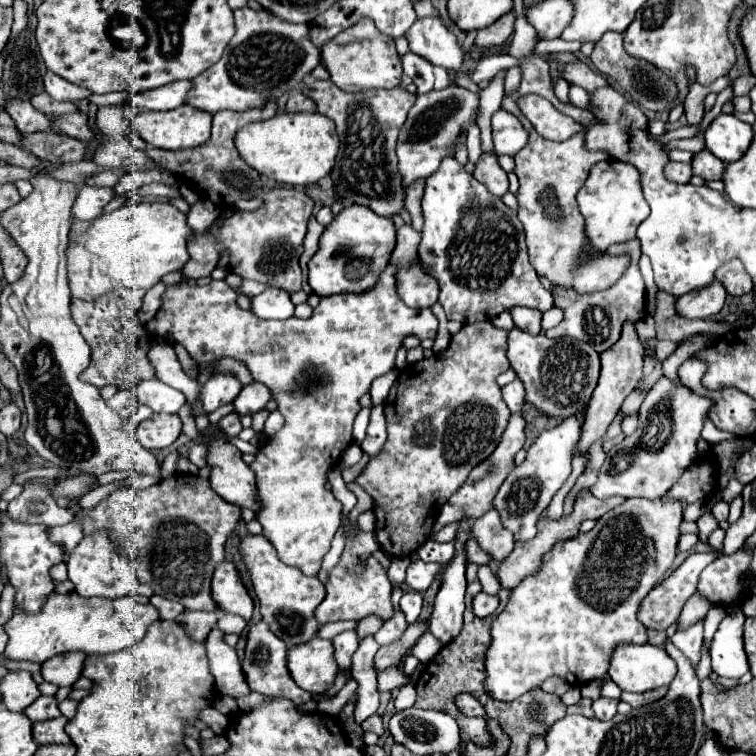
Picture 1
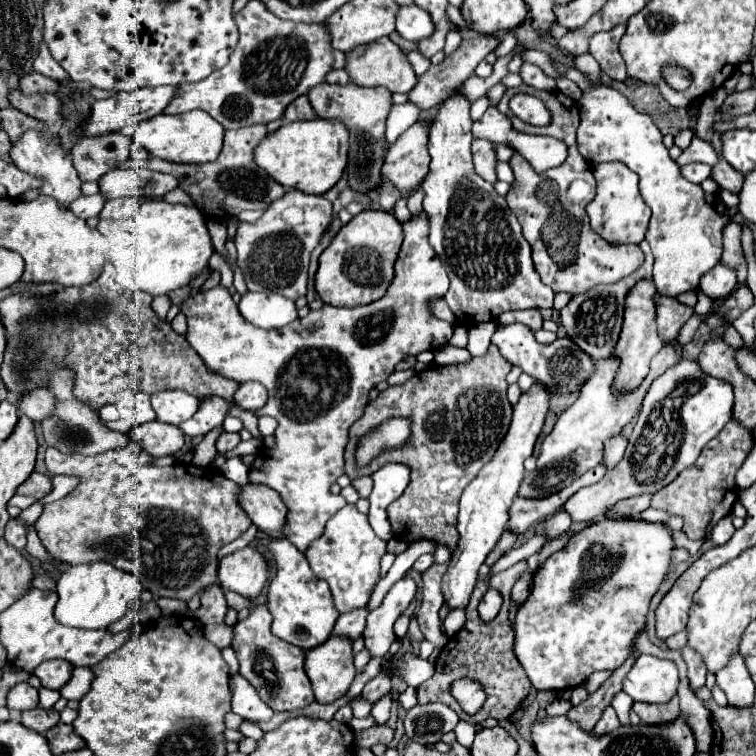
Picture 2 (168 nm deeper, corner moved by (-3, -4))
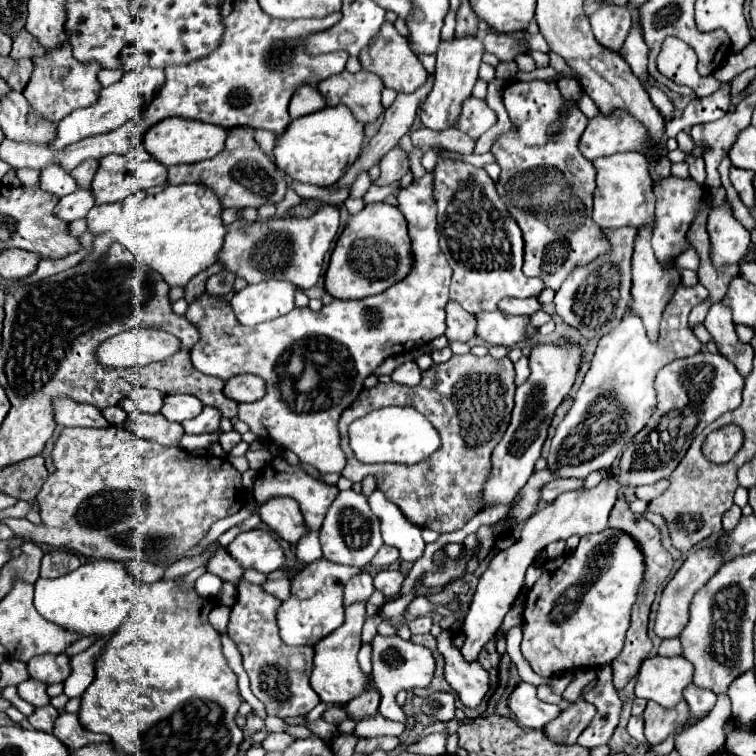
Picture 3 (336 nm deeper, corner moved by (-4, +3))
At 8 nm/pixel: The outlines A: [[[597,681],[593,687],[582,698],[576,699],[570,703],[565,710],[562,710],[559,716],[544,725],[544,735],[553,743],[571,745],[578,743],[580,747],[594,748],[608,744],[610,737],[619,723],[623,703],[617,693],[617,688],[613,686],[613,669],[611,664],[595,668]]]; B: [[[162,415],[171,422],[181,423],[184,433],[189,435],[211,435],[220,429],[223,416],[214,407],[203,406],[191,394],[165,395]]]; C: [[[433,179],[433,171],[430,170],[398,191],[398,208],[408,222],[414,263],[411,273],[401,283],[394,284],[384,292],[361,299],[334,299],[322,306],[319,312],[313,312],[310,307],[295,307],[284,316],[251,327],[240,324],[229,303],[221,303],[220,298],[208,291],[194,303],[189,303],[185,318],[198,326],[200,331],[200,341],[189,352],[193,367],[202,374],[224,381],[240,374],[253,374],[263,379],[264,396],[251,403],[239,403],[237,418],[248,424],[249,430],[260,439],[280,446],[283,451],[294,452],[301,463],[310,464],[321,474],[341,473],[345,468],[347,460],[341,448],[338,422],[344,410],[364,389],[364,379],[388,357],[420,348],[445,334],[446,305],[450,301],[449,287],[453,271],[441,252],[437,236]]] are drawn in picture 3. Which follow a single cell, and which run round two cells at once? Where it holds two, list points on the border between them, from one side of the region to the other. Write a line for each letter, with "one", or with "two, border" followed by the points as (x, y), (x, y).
A: two, border (581, 698), (589, 701), (596, 711), (577, 736), (577, 742)
B: two, border (204, 406), (198, 415), (183, 419), (180, 422)
C: one

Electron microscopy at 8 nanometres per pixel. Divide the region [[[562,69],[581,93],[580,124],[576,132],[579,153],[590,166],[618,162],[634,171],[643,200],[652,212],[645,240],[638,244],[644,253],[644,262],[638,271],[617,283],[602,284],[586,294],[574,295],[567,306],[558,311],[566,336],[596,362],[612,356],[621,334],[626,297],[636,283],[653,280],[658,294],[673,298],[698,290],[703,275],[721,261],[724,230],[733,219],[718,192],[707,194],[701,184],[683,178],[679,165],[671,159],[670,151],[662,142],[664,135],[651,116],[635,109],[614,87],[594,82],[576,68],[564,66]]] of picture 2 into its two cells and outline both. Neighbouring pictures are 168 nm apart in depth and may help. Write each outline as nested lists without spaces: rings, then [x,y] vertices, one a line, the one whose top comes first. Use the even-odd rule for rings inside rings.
[[[562,67],[566,77],[571,79],[580,90],[578,99],[580,124],[576,132],[578,150],[590,164],[618,162],[629,167],[637,174],[639,190],[646,205],[651,208],[652,217],[645,232],[654,257],[652,280],[658,294],[677,298],[682,293],[698,290],[700,279],[721,261],[723,253],[724,230],[733,222],[729,210],[723,205],[718,192],[707,194],[701,184],[693,184],[683,178],[679,165],[671,159],[670,151],[662,142],[664,135],[647,113],[633,107],[629,99],[614,87],[594,82],[576,68]]]
[[[647,240],[638,244],[644,253],[644,262],[638,271],[632,275],[621,279],[617,283],[602,284],[602,286],[590,289],[586,294],[574,295],[567,306],[560,309],[560,326],[564,328],[566,336],[570,337],[580,349],[588,353],[593,362],[600,361],[606,357],[612,356],[613,350],[617,346],[619,334],[624,320],[624,308],[627,295],[633,290],[636,283],[652,280],[652,268],[654,266],[654,257]]]

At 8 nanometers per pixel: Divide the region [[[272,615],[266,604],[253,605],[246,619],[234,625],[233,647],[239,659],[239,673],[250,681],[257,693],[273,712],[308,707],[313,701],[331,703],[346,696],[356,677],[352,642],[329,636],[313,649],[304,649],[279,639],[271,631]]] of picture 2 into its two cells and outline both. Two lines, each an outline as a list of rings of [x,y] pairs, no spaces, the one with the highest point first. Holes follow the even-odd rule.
[[[266,604],[253,605],[246,619],[234,625],[233,647],[239,659],[239,673],[250,681],[273,712],[308,707],[315,700],[312,685],[304,671],[304,649],[279,639],[271,631],[272,615]]]
[[[329,636],[324,643],[305,652],[304,671],[319,703],[346,696],[356,677],[352,642]]]

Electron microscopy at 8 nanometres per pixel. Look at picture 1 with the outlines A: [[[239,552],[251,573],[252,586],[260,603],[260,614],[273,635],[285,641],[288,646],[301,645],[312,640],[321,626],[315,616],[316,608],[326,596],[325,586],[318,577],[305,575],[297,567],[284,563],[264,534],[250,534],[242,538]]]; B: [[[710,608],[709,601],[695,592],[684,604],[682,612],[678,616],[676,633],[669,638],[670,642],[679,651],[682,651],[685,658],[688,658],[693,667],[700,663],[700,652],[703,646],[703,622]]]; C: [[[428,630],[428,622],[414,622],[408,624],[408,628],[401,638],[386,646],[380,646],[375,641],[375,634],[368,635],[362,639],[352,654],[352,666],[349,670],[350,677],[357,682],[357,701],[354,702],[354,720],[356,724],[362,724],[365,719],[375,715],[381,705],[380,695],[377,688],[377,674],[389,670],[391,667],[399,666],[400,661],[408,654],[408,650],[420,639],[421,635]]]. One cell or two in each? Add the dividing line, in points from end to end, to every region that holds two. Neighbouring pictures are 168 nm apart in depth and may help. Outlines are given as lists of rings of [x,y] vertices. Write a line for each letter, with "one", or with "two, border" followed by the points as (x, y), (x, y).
A: one
B: two, border (703, 621), (695, 622), (688, 628), (680, 629), (676, 632)
C: two, border (380, 646), (372, 659), (376, 674)

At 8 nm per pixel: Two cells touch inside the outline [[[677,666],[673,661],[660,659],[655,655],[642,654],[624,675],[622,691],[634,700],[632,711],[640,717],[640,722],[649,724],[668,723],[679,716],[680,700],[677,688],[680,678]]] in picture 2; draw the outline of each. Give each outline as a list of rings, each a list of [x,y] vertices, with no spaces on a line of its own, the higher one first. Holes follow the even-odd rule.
[[[642,654],[624,675],[622,691],[634,702],[667,703],[677,693],[680,678],[673,661]]]
[[[675,694],[667,703],[643,703],[636,701],[633,703],[632,711],[640,717],[640,722],[649,724],[668,723],[679,716],[680,700]]]

